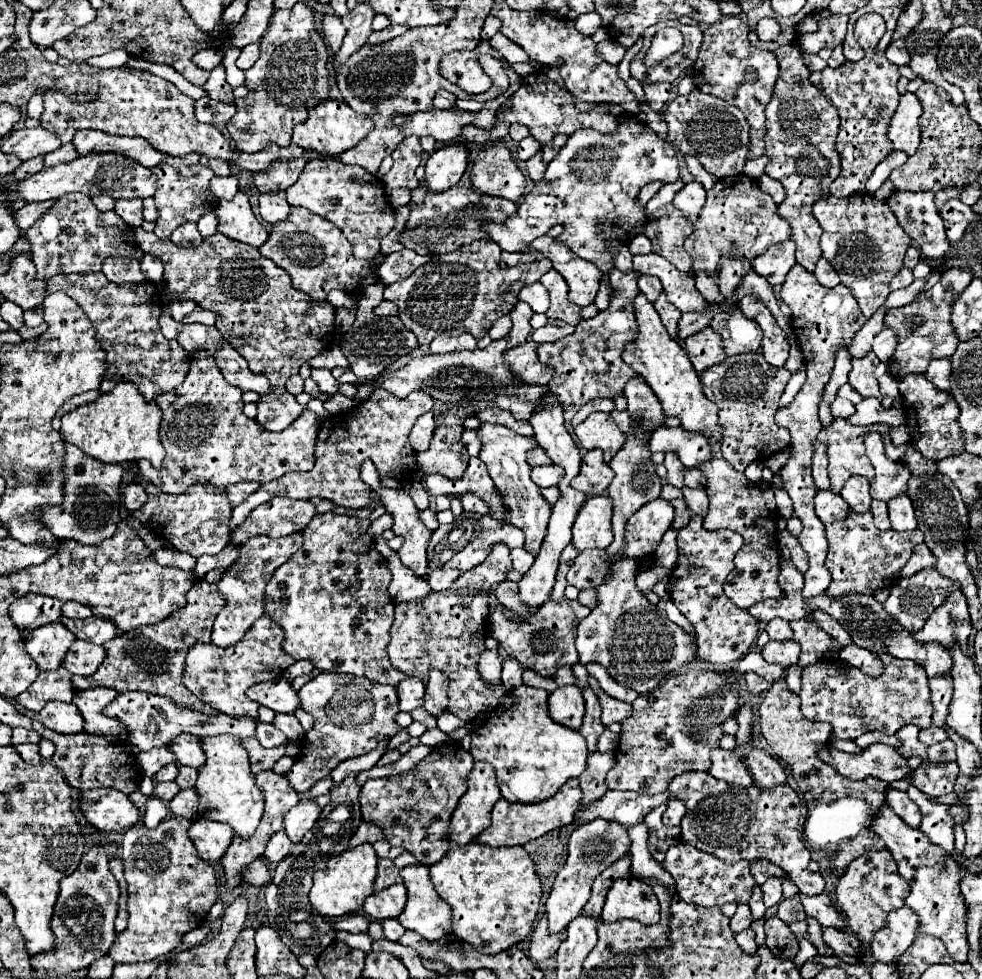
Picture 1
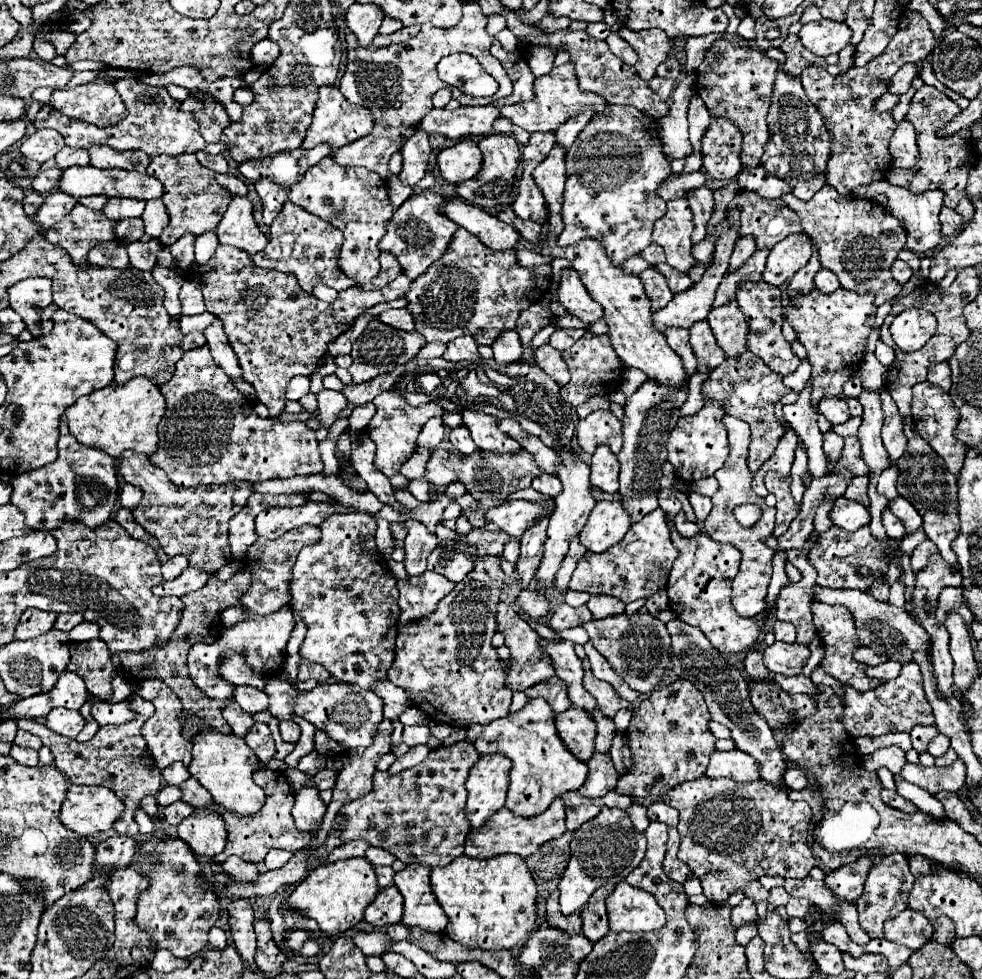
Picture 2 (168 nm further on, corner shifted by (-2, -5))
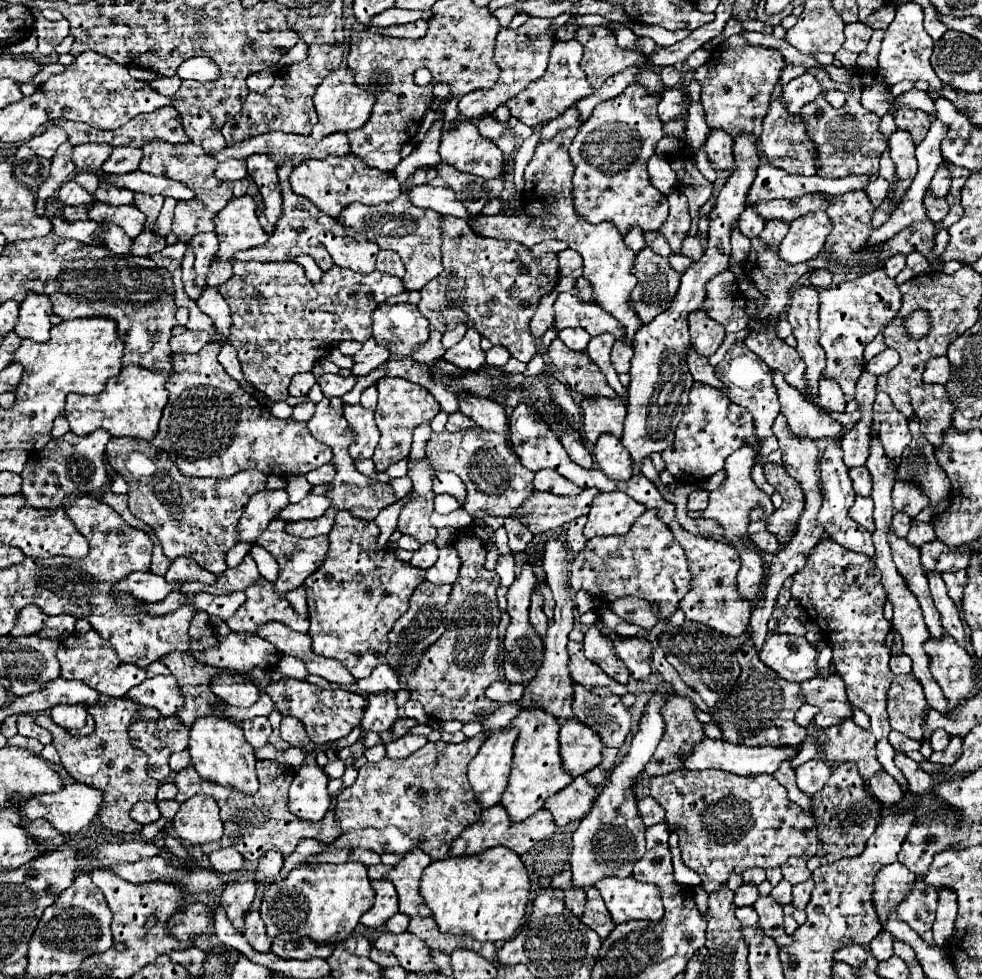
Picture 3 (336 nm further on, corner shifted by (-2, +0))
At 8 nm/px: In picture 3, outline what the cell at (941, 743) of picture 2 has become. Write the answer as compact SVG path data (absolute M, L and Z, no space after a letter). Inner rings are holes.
M937 729L933 735L931 735L931 747L933 747L933 751L943 751L945 747L947 747L947 743L949 743L949 733L947 731L943 731L943 729Z

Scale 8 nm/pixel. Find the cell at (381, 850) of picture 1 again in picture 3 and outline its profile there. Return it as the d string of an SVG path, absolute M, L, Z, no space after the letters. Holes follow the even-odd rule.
M353 849L351 855L349 855L349 861L359 861L363 865L377 865L381 863L381 855L379 853L373 853L369 849Z

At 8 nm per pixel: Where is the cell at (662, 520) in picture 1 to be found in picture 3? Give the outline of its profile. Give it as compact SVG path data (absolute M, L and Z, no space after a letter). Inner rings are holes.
M647 509L627 535L593 537L587 541L585 549L573 561L569 579L575 591L585 589L603 603L627 595L659 603L663 619L677 609L677 603L691 587L689 581L691 573L687 569L685 551L673 539L669 527L657 517L655 509Z

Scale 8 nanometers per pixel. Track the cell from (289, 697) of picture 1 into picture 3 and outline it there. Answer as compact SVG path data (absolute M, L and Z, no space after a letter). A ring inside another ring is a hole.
M219 675L211 681L211 689L217 697L233 707L251 707L259 701L261 689L247 679L231 679L231 675Z

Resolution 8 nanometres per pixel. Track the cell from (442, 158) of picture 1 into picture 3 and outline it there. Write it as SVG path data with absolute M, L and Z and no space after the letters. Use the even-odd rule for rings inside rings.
M459 121L453 129L443 133L439 155L443 163L463 173L481 175L485 179L501 175L501 151L489 143L489 139L481 137L471 121Z

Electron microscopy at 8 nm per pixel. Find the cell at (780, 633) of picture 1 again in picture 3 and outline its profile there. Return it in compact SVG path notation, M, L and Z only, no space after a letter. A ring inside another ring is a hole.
M781 617L779 623L777 623L777 631L779 633L791 633L791 635L805 635L805 627L799 619L793 619L793 617Z

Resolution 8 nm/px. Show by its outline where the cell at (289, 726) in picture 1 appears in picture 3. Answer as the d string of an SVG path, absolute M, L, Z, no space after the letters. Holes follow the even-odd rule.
M283 717L281 739L291 743L291 745L297 745L297 747L307 747L307 749L313 747L309 737L305 735L305 725L299 719L293 719L293 717Z

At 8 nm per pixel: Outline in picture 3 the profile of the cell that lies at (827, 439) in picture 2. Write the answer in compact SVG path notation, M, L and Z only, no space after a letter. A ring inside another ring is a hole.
M833 441L831 445L827 445L827 449L823 451L823 457L819 461L819 477L821 477L821 495L823 495L823 505L817 513L817 521L823 525L825 533L839 545L843 545L845 549L851 549L851 551L857 551L857 553L863 553L863 555L869 555L873 557L873 541L871 541L871 533L865 531L859 523L851 521L847 511L849 507L853 505L853 499L855 499L855 491L851 487L851 479L847 475L847 467L843 463L843 451L839 447L837 441Z

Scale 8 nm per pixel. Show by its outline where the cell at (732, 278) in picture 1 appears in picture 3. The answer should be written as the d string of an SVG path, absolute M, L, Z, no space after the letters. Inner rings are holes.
M747 207L743 213L741 213L741 219L739 219L739 231L749 237L749 239L755 239L765 227L765 221L757 215L757 211L751 211L751 207Z

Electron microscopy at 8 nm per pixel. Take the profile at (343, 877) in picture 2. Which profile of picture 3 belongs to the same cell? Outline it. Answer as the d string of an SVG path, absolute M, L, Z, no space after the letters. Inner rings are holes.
M347 861L343 865L301 865L295 867L287 879L265 889L261 903L261 919L267 925L269 939L281 933L295 933L297 937L311 937L315 943L337 943L345 939L361 915L373 905L375 891L367 877L367 867Z

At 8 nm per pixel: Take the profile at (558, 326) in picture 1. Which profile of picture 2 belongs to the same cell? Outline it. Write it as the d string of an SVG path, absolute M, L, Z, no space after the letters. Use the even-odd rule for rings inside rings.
M555 330L549 344L553 344L553 348L557 350L567 350L571 348L581 336L585 334L585 330Z

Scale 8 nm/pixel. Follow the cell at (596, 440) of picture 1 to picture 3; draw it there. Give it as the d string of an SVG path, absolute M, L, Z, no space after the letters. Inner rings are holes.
M597 397L581 403L583 409L583 431L585 439L593 445L601 433L611 433L621 437L623 419L625 419L625 403L619 399Z

